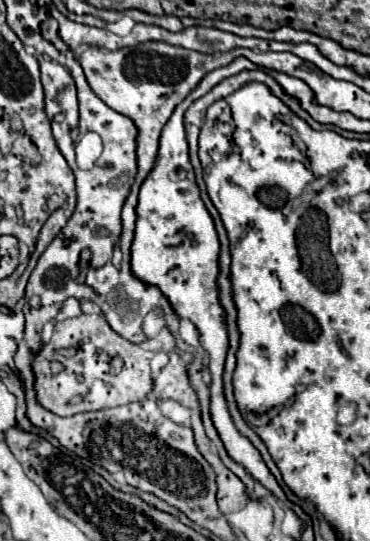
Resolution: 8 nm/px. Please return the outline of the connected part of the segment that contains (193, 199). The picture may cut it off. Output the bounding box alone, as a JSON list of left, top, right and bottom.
[132,58,292,506]

